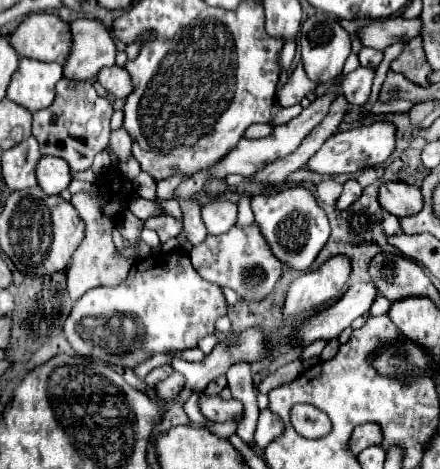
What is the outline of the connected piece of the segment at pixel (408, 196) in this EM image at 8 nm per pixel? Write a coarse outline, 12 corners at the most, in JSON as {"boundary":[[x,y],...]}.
{"boundary":[[400,181],[384,183],[378,201],[396,217],[422,209],[418,187]]}

